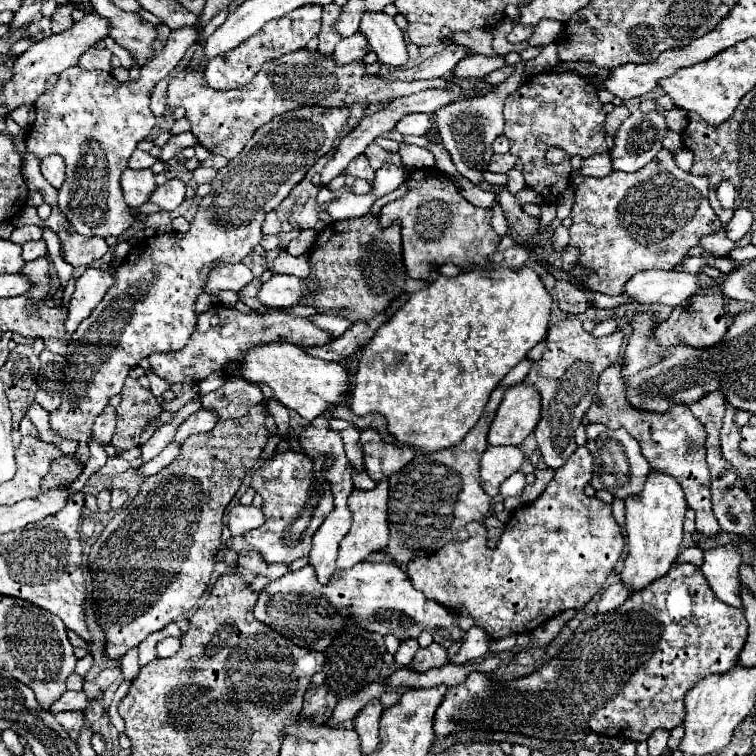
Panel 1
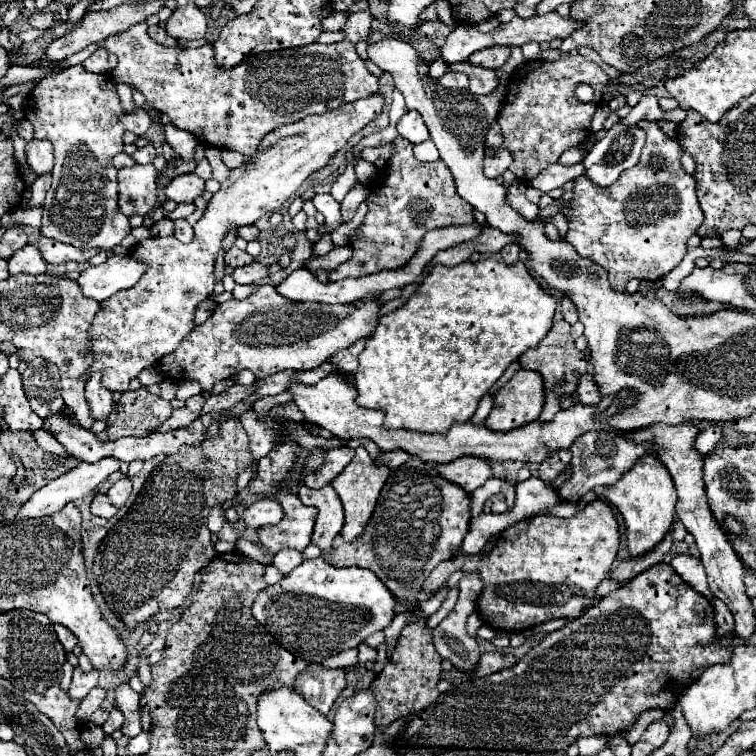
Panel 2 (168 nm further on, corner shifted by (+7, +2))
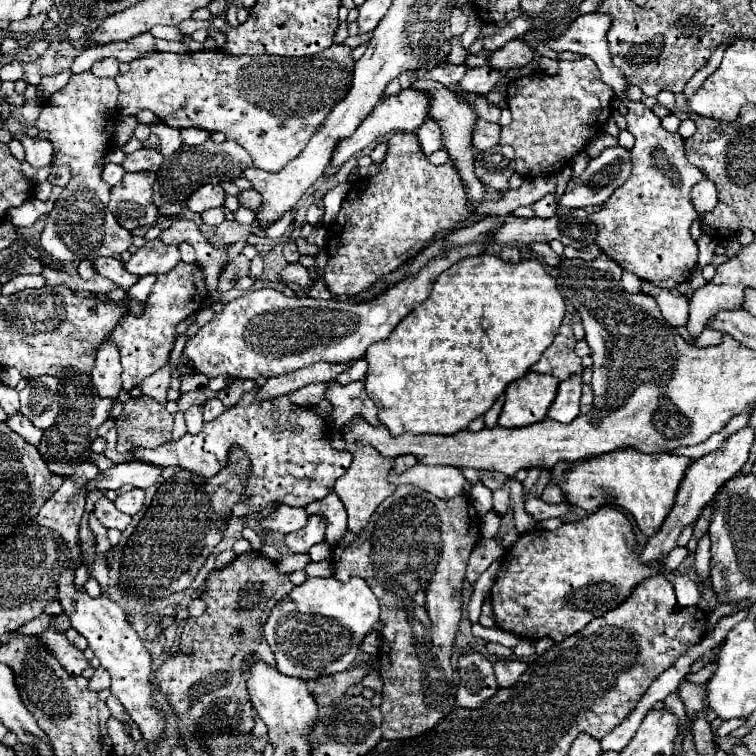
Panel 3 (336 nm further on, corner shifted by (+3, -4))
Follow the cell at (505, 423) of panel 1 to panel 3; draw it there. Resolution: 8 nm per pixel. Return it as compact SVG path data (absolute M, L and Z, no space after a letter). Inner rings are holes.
M527 372L505 388L505 404L499 416L503 428L523 428L541 422L557 396L559 380L549 374Z

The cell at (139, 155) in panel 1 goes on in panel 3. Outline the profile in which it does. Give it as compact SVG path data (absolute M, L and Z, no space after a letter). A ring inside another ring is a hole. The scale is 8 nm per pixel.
M105 164L103 172L101 172L101 178L105 180L105 184L115 186L115 184L119 184L119 182L121 182L123 174L125 174L125 170L123 170L119 164Z

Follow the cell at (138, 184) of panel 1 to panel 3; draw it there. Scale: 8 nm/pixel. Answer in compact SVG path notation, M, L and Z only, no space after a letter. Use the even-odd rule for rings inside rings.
M155 172L125 174L123 180L111 188L109 210L125 230L139 226L155 226L157 206L153 206Z

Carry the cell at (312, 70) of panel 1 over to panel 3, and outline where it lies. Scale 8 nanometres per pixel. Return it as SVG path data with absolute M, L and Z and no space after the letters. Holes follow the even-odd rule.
M333 44L311 58L281 58L281 56L229 56L217 50L201 50L189 54L153 52L131 62L127 74L117 74L119 112L137 116L139 110L151 110L163 124L171 128L203 128L209 132L223 132L229 140L237 140L255 162L255 168L277 172L293 160L313 136L317 124L325 120L325 112L333 108L345 92L353 74L351 48Z

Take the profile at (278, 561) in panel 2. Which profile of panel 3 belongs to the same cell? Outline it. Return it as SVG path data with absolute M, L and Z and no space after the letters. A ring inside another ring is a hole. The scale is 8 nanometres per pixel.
M323 560L323 562L311 562L307 566L307 576L309 578L329 578L333 576L333 564L331 560Z

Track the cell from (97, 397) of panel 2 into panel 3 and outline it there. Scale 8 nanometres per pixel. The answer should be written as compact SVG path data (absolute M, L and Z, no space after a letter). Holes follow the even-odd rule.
M105 336L103 342L97 346L91 378L101 396L117 402L117 394L121 390L121 362L119 362L119 350L109 340L109 336Z

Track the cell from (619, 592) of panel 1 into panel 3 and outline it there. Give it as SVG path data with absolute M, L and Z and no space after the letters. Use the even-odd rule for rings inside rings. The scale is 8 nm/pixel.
M745 426L745 428L737 430L735 434L731 434L729 438L725 438L723 444L715 452L711 452L711 454L699 458L699 460L693 460L689 464L689 468L685 470L685 476L683 476L683 480L679 484L679 490L675 494L675 504L673 504L669 516L665 518L665 522L661 524L657 534L653 534L649 538L647 546L641 552L641 562L643 564L651 564L651 562L657 562L657 560L665 558L677 546L677 538L683 532L683 528L689 526L691 522L695 522L699 518L701 510L715 498L719 488L727 480L731 480L745 466L747 456L749 456L749 448L753 444L753 436L755 436L755 430L751 426Z

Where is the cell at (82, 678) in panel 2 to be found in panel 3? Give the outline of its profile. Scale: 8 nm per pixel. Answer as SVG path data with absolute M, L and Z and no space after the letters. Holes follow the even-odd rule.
M99 666L97 672L95 672L95 676L89 680L89 688L97 690L97 692L109 688L109 672L103 666Z

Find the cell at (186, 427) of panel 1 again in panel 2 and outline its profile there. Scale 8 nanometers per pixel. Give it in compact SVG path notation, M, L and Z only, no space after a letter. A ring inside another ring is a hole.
M253 384L251 386L231 386L227 388L225 392L217 394L217 396L211 396L205 400L203 408L201 408L201 414L209 414L209 412L223 412L227 408L233 408L237 402L241 402L241 398L245 394L249 394L249 390L253 390Z

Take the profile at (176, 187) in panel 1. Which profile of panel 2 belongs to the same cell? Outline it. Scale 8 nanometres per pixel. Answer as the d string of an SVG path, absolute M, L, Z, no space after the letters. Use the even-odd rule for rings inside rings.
M195 174L175 176L175 178L165 186L167 198L169 198L169 200L175 200L175 202L193 202L197 196L201 196L203 190L205 190L205 180L197 178Z

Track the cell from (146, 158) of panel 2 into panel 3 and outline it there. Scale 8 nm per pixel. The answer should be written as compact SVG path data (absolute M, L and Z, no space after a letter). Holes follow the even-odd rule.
M141 148L133 154L127 154L121 166L125 168L125 172L157 172L161 162L163 156L155 148Z

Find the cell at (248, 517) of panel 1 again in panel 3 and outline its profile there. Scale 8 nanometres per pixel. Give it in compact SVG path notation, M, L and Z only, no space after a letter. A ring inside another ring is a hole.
M277 506L267 518L261 520L263 528L271 530L271 532L297 532L299 528L303 528L309 520L309 514L305 512L305 508L293 508L293 506Z

